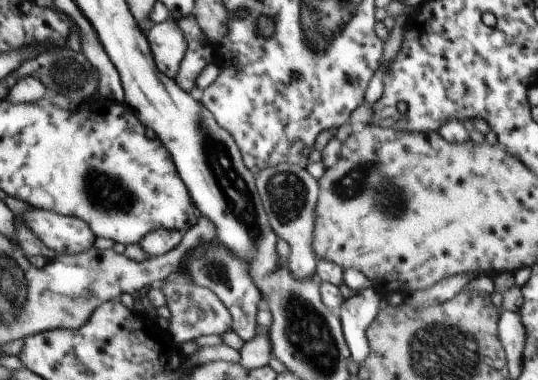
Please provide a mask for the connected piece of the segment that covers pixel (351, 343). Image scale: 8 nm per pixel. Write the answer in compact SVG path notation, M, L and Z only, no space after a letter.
M371 286L351 296L340 305L340 323L350 357L359 363L368 355L368 344L364 335L366 327L372 323L382 304L382 300Z

